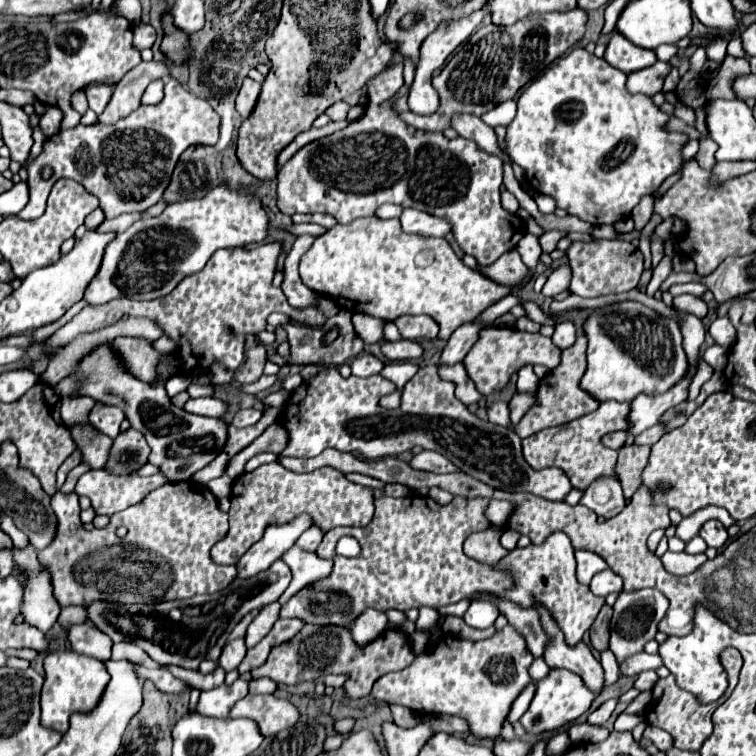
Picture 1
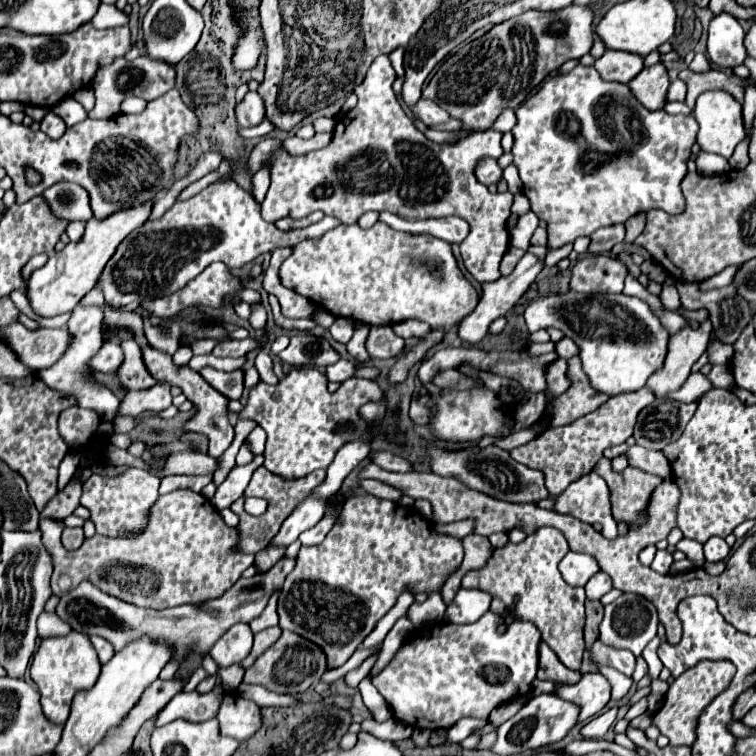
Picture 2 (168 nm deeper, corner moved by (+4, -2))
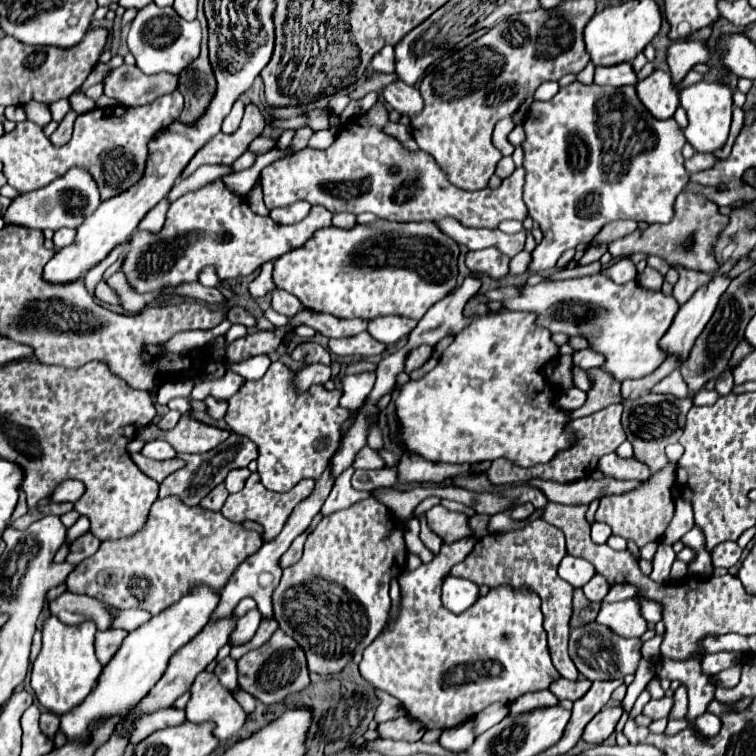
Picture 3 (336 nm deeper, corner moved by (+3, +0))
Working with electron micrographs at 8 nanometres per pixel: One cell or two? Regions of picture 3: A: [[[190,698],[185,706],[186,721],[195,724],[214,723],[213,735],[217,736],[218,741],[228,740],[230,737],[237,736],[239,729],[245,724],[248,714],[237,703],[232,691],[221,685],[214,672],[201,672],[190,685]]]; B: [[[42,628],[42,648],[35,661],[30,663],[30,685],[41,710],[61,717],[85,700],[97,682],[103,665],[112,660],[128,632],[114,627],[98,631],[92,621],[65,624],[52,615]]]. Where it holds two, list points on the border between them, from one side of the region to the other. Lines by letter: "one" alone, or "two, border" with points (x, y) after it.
A: one
B: two, border (97, 630), (93, 640), (93, 648), (96, 659), (102, 665)

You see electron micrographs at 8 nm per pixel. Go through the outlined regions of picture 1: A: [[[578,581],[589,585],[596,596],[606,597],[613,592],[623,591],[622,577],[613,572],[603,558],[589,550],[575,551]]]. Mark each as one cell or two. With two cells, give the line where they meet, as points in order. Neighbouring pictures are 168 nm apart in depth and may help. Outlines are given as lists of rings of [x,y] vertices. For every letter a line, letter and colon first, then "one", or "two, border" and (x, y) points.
A: two, border (609, 567), (597, 572), (591, 578), (589, 584)

